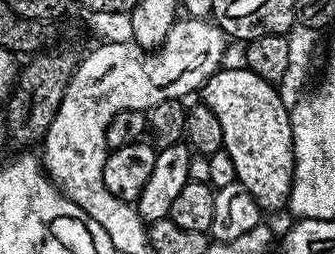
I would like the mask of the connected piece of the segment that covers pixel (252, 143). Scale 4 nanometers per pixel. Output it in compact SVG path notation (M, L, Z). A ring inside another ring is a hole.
M245 67L239 69L220 68L218 73L203 84L201 90L202 104L208 105L221 119L221 131L223 132L223 148L233 159L233 167L237 167L237 180L245 186L257 199L260 210L288 208L291 200L291 188L293 187L293 175L295 174L295 152L293 151L293 131L291 130L291 114L289 105L279 98L279 93L272 82L253 75Z

